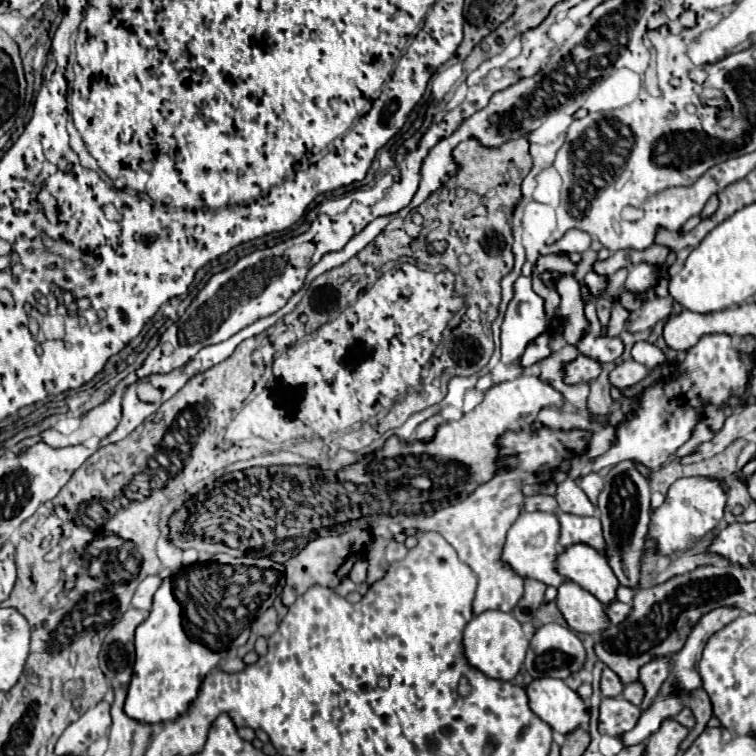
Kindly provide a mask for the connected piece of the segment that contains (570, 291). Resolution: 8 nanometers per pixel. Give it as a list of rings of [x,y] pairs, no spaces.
[[[563,275],[557,283],[557,293],[561,295],[561,303],[557,307],[561,337],[573,345],[579,342],[583,333],[589,328],[589,322],[583,315],[581,285],[575,277]]]

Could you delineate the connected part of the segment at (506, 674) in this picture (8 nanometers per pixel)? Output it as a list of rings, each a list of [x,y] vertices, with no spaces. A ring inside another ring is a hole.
[[[483,611],[481,615],[475,615],[465,627],[463,643],[465,655],[473,667],[493,679],[503,681],[511,681],[519,673],[525,659],[525,651],[529,647],[529,639],[523,635],[521,623],[511,613],[503,611]]]

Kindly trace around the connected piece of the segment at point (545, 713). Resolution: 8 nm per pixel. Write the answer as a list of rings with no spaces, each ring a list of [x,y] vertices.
[[[533,679],[525,687],[525,693],[533,713],[561,735],[589,723],[585,701],[561,679]]]

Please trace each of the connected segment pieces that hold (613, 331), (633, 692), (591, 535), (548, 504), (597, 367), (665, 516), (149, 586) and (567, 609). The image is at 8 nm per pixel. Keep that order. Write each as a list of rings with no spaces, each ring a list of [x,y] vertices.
[[[613,303],[609,323],[603,327],[603,335],[605,337],[617,337],[623,331],[623,325],[625,325],[627,317],[629,317],[629,311],[623,309],[619,303]]]
[[[629,683],[629,685],[623,687],[623,693],[621,693],[621,697],[627,699],[627,701],[631,701],[633,705],[641,705],[643,695],[645,695],[645,691],[643,691],[641,683]]]
[[[563,513],[559,517],[559,523],[561,523],[559,545],[563,549],[573,543],[587,543],[587,545],[595,547],[599,553],[605,553],[601,521],[597,517],[579,517],[579,515]]]
[[[531,495],[525,499],[525,511],[555,511],[557,509],[557,501],[553,495]]]
[[[581,353],[577,355],[577,359],[573,359],[571,363],[567,363],[563,367],[563,379],[569,385],[575,385],[575,383],[591,383],[599,375],[601,375],[601,363],[595,361],[593,357],[581,355]]]
[[[709,477],[677,479],[665,495],[665,503],[653,513],[647,537],[657,539],[659,553],[663,553],[665,557],[669,557],[675,551],[683,553],[691,547],[691,543],[703,539],[719,525],[719,521],[723,519],[725,501],[727,501],[727,487],[717,479]]]
[[[151,575],[151,577],[145,577],[137,589],[135,589],[135,595],[133,595],[133,607],[141,609],[141,611],[149,611],[151,609],[151,601],[153,601],[153,595],[155,591],[159,589],[161,585],[161,577],[159,575]]]
[[[573,581],[561,583],[561,587],[557,589],[555,603],[573,631],[591,635],[603,631],[607,625],[607,615],[599,599],[577,587],[577,583]]]

